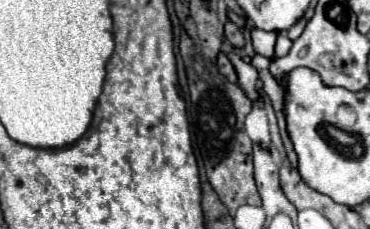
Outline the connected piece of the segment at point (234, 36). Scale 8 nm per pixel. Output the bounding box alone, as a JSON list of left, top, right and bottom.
[225,22,245,48]

